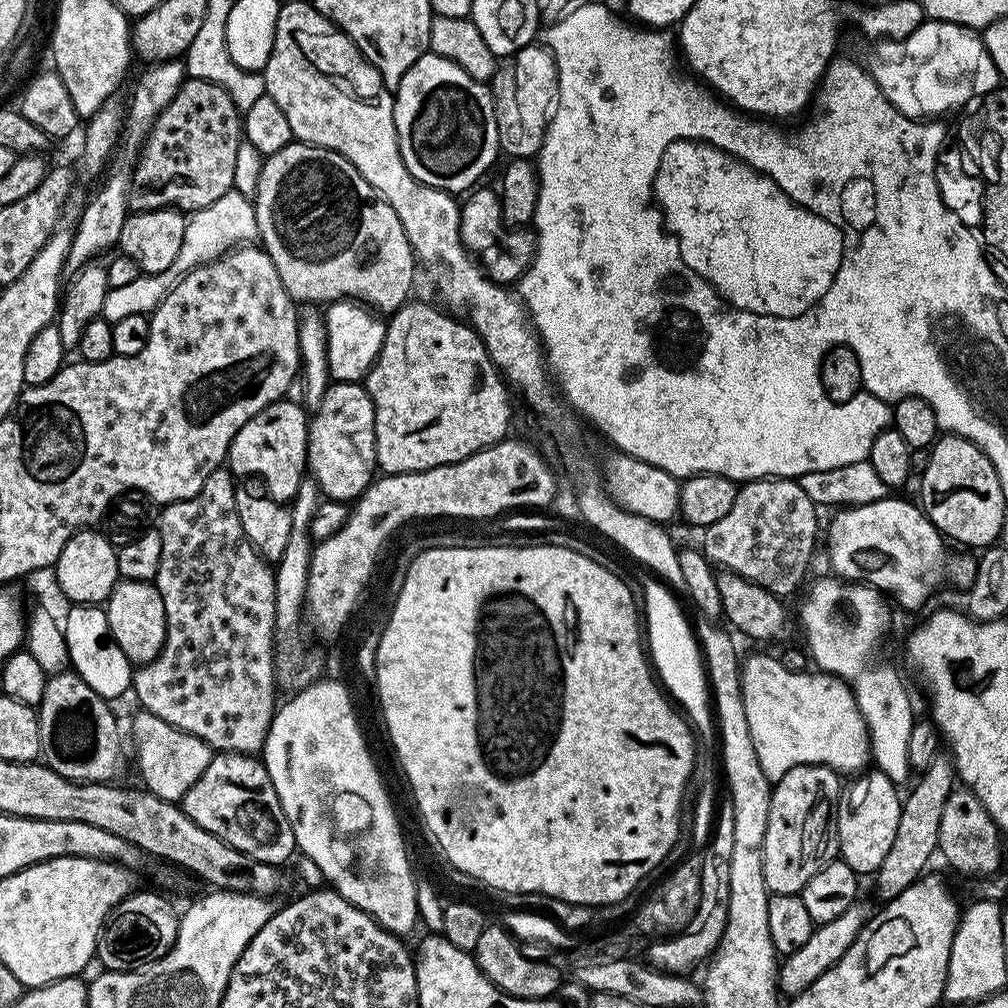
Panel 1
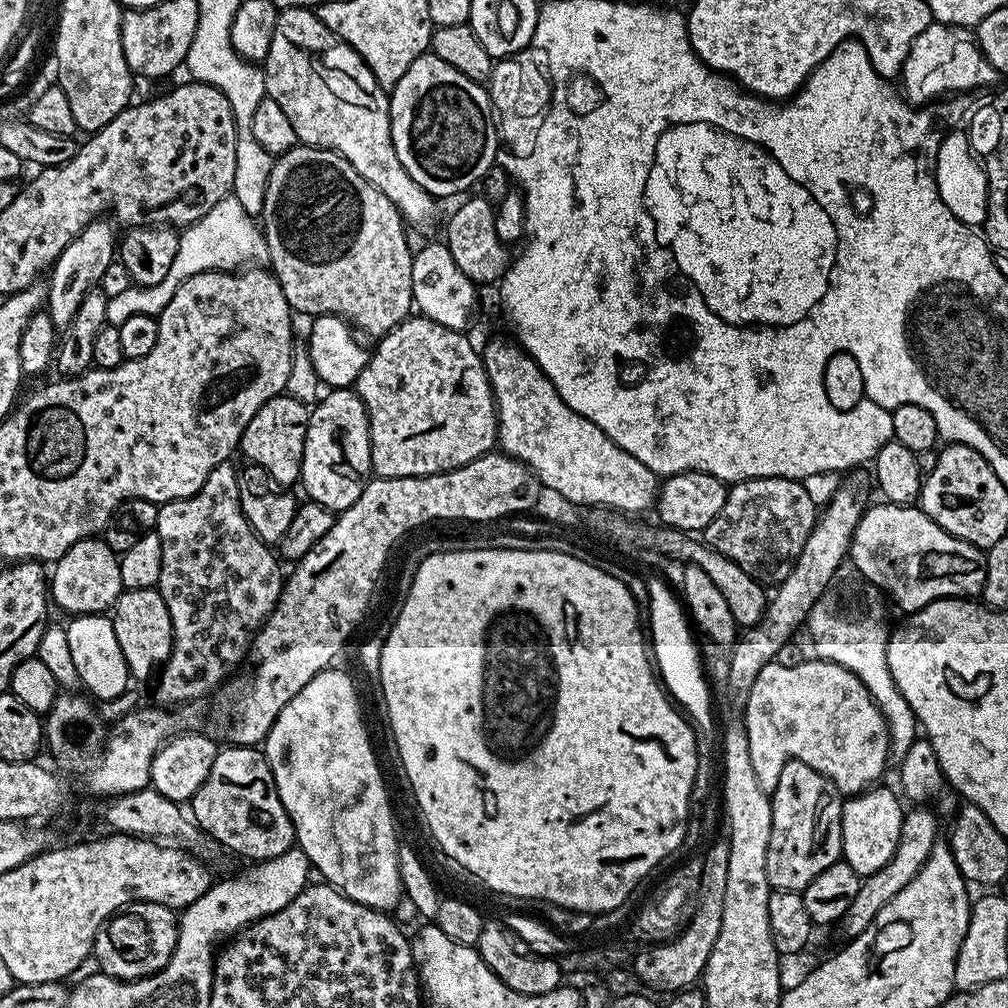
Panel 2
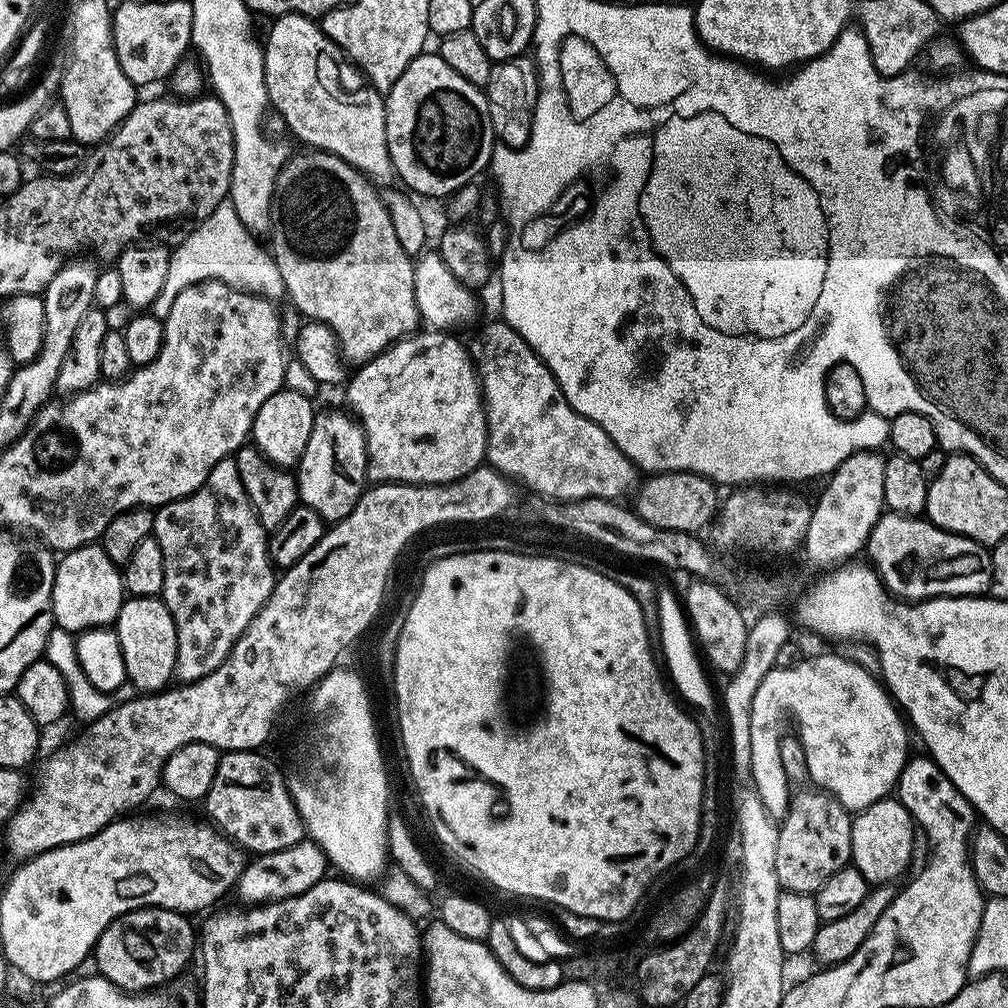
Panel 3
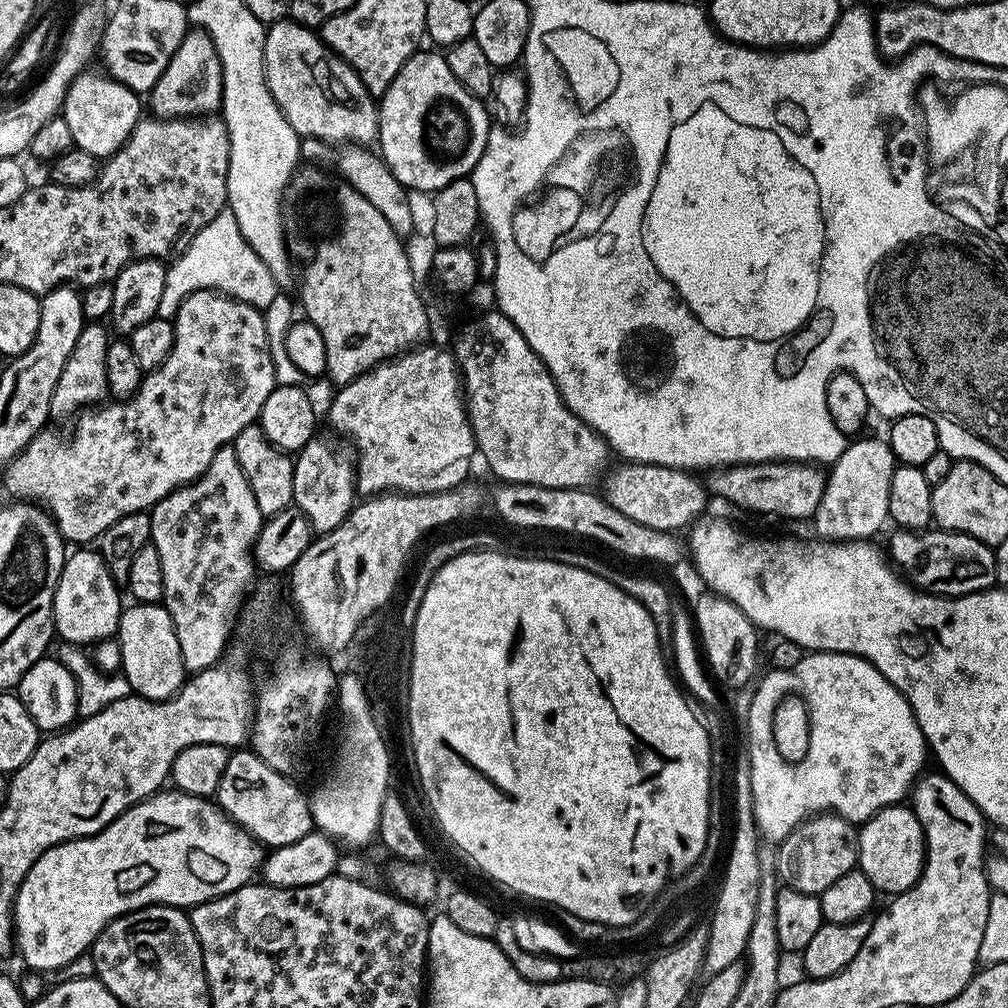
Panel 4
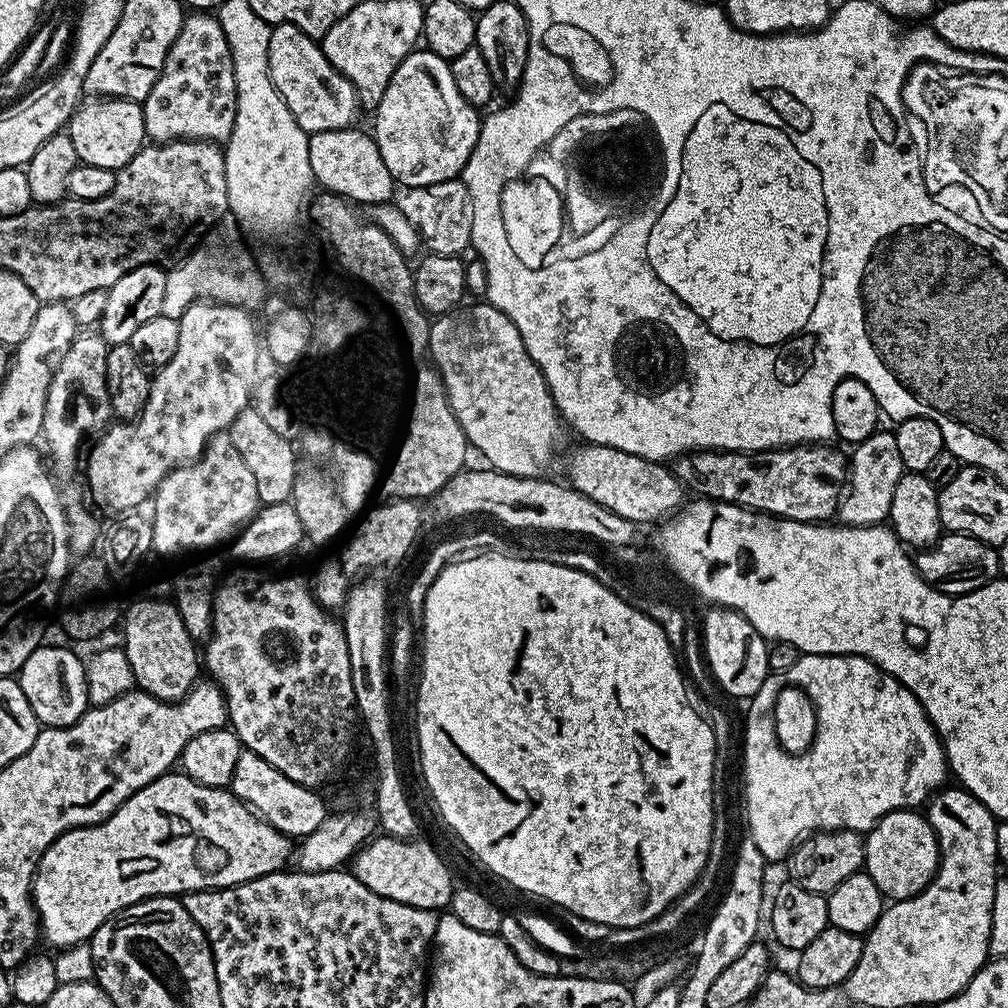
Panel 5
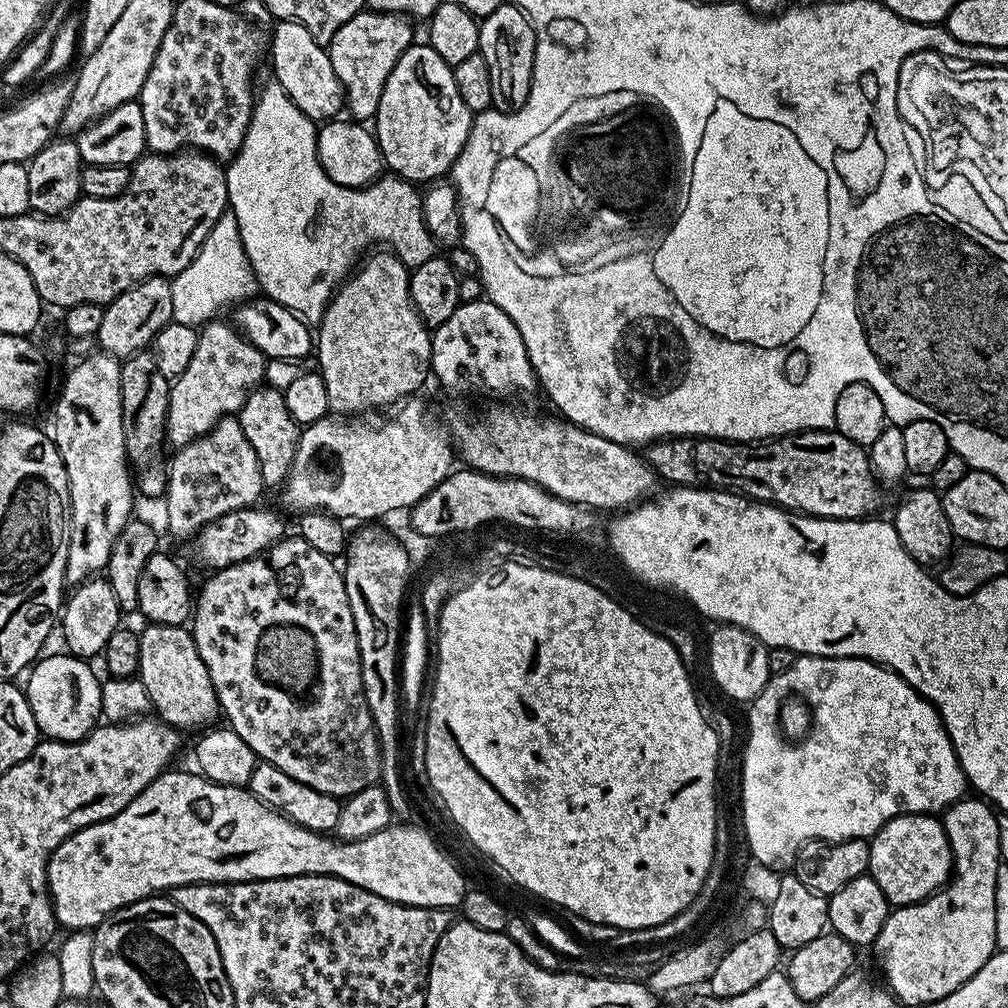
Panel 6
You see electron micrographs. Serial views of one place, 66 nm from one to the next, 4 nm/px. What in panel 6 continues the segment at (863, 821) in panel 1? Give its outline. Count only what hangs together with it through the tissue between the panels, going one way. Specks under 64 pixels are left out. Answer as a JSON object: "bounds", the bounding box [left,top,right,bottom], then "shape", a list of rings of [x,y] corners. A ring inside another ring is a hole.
{"bounds":[868,815,952,905],"shape":[[[935,815],[899,816],[882,826],[868,845],[868,872],[882,886],[889,905],[918,904],[940,891],[952,875],[952,851],[943,823]]]}

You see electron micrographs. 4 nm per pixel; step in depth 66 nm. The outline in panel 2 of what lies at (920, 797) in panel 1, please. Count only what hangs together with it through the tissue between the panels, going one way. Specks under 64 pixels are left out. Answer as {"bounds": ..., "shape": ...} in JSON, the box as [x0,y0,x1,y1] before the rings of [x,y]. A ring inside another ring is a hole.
{"bounds":[838,806,941,938],"shape":[[[912,806],[905,811],[902,834],[894,850],[894,858],[890,858],[890,862],[882,870],[861,879],[858,895],[854,898],[854,902],[850,902],[850,910],[846,910],[844,917],[838,921],[838,929],[840,928],[844,938],[862,934],[862,930],[866,930],[870,922],[874,922],[878,910],[882,910],[882,906],[886,906],[886,902],[890,902],[890,898],[894,898],[898,890],[906,890],[906,886],[914,882],[918,870],[922,870],[922,866],[930,858],[930,850],[934,850],[938,842],[939,836],[936,835],[940,832],[939,822],[941,823],[937,813],[928,806]]]}

